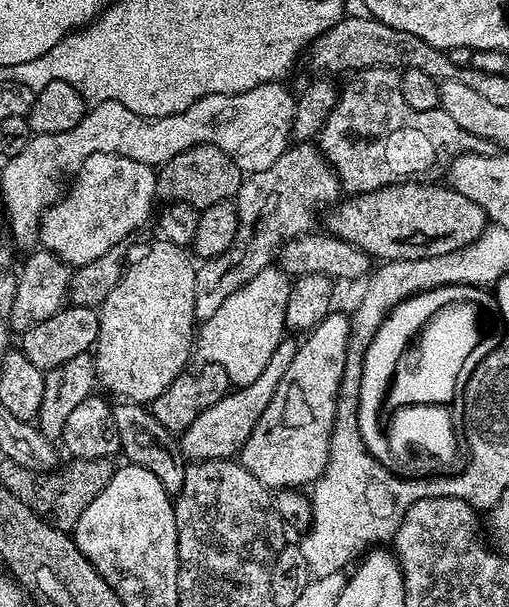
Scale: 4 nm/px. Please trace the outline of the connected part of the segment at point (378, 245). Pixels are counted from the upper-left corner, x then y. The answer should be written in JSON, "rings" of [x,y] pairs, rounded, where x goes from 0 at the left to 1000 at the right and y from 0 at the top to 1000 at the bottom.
{"rings":[[[788,298],[770,301],[741,315],[717,321],[676,325],[650,343],[644,354],[642,386],[658,387],[662,394],[695,402],[711,410],[733,428],[760,430],[764,427],[819,427],[821,423],[862,423],[892,417],[912,405],[937,397],[963,362],[951,348],[931,331],[908,325],[890,308],[841,298]]]}

